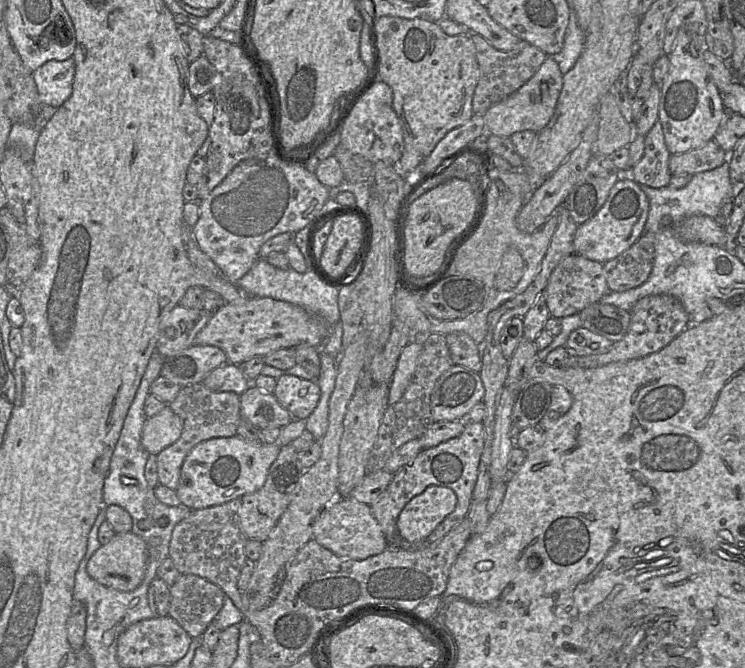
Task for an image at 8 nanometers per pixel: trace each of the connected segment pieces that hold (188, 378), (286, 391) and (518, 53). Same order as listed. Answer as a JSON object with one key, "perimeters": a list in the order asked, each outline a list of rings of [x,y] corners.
{"perimeters":[[[[193,344],[174,356],[166,357],[160,376],[180,387],[186,387],[202,383],[212,370],[225,363],[228,363],[227,357],[220,348]]],[[[282,375],[276,380],[273,395],[292,419],[306,420],[320,399],[320,387],[316,380]]],[[[479,34],[473,35],[471,39],[476,48],[479,65],[479,80],[472,101],[473,112],[478,115],[484,115],[490,107],[521,88],[548,57],[542,50],[523,40],[513,50],[504,52],[494,48]]]]}

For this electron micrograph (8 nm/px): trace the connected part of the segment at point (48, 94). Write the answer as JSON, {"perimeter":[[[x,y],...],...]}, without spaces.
{"perimeter":[[[73,57],[64,61],[50,60],[33,72],[40,105],[60,107],[72,94],[75,75]]]}

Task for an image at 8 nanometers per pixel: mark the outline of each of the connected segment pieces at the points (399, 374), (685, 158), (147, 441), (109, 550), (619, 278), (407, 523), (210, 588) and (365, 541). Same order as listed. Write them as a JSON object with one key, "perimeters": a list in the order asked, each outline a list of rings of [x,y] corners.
{"perimeters":[[[[412,339],[401,351],[396,369],[389,383],[389,405],[398,402],[406,391],[423,350],[423,339]]],[[[713,139],[708,141],[703,147],[671,155],[669,170],[672,176],[684,173],[694,175],[721,166],[728,159],[728,156],[729,154]]],[[[166,405],[159,413],[146,419],[141,445],[150,455],[157,455],[179,439],[182,429],[181,418]]],[[[131,531],[116,533],[108,543],[96,550],[89,559],[86,569],[90,577],[98,583],[122,592],[130,592],[142,582],[147,558],[147,547],[141,537]]],[[[643,232],[640,238],[627,250],[603,264],[604,273],[609,289],[622,292],[642,285],[649,277],[654,262],[655,238],[651,232]]],[[[428,486],[413,497],[397,519],[397,531],[407,545],[421,544],[454,510],[457,497],[443,486]]],[[[181,574],[170,586],[168,615],[192,638],[202,636],[223,606],[225,594],[216,584],[193,574]]],[[[351,497],[336,498],[320,512],[312,524],[312,537],[335,555],[353,560],[363,560],[380,554],[388,547],[371,506]]]]}

